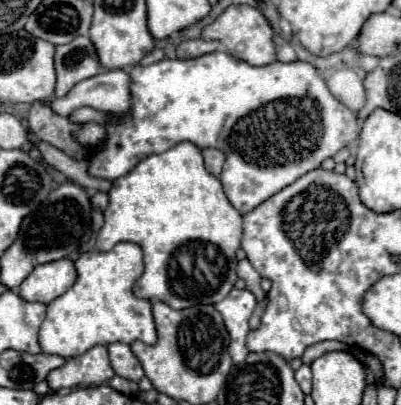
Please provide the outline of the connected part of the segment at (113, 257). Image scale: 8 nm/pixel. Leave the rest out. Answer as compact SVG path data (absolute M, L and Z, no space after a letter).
M118 243L106 253L86 251L74 261L74 267L78 273L76 283L48 305L46 319L40 325L38 343L42 353L68 359L86 353L94 345L110 345L116 341L156 343L152 305L132 293L132 285L144 273L142 249L136 243Z

